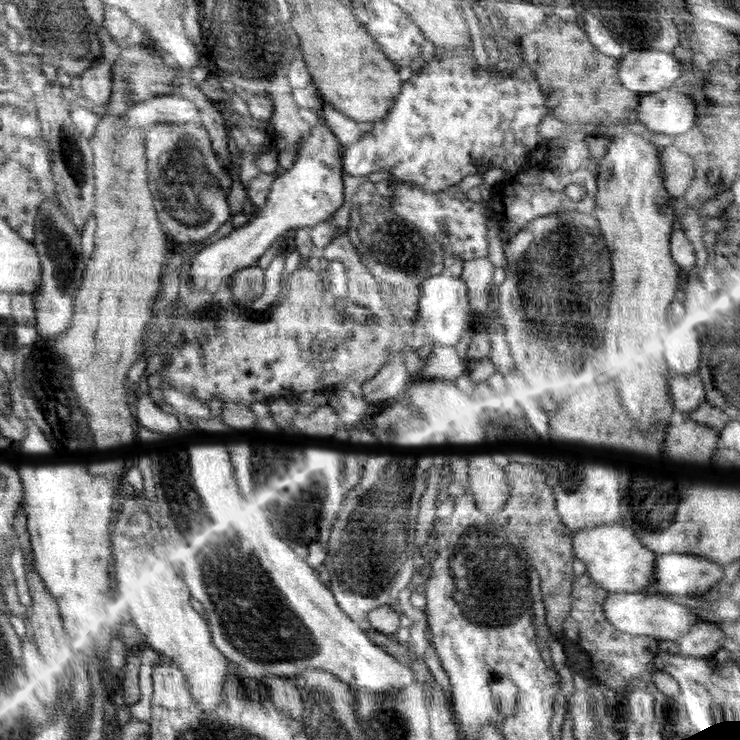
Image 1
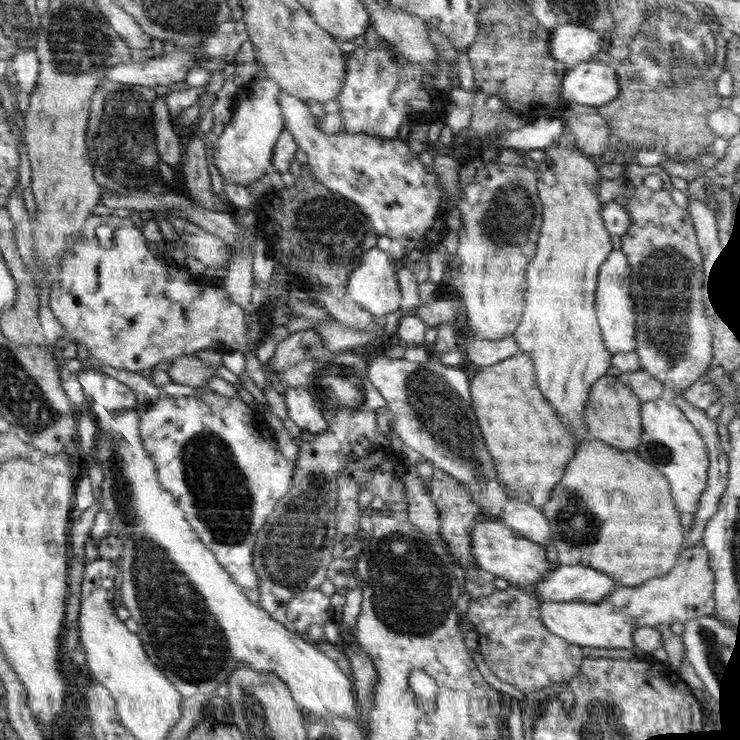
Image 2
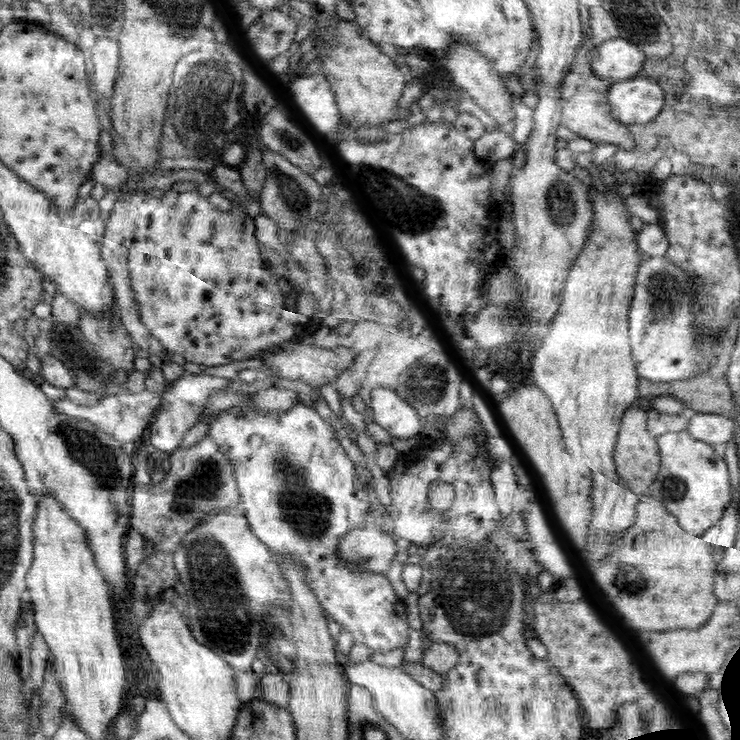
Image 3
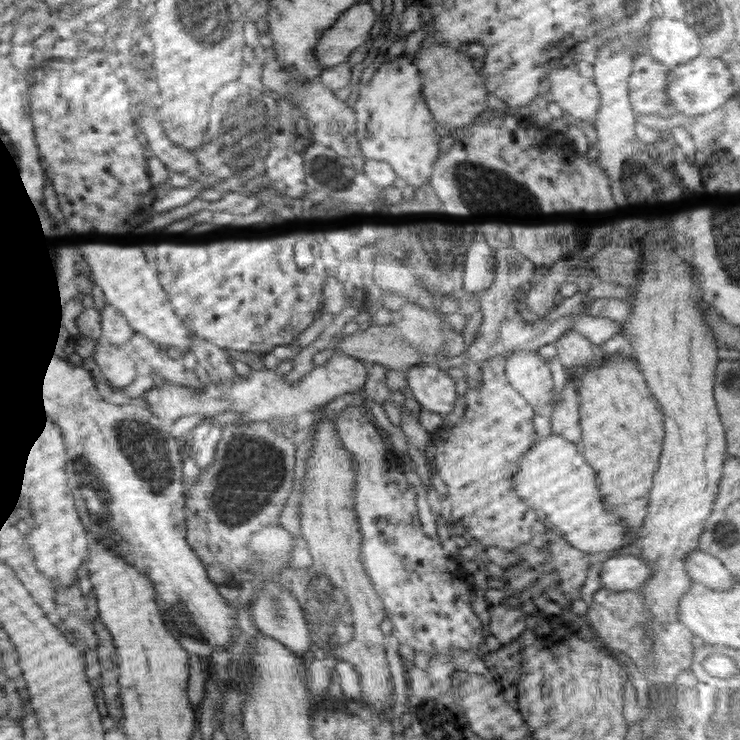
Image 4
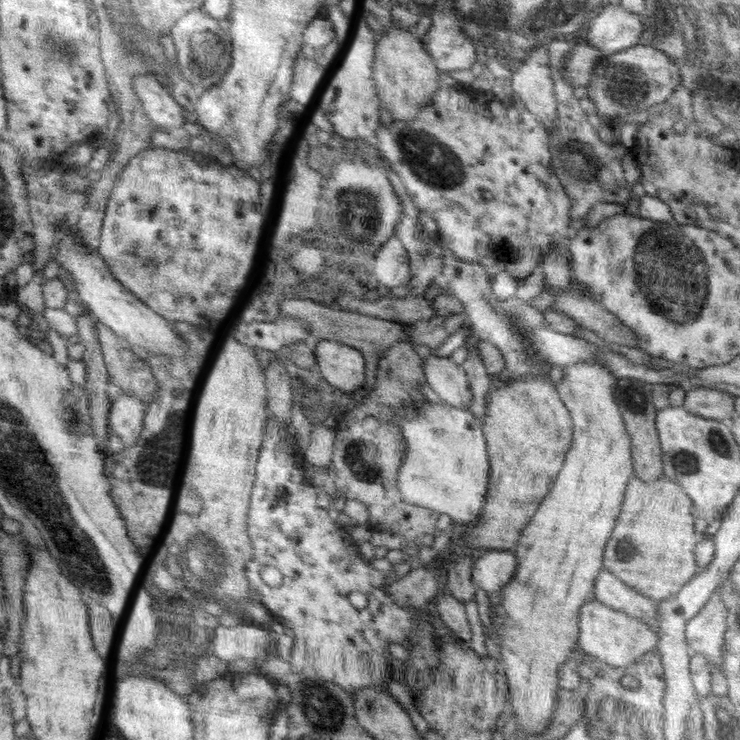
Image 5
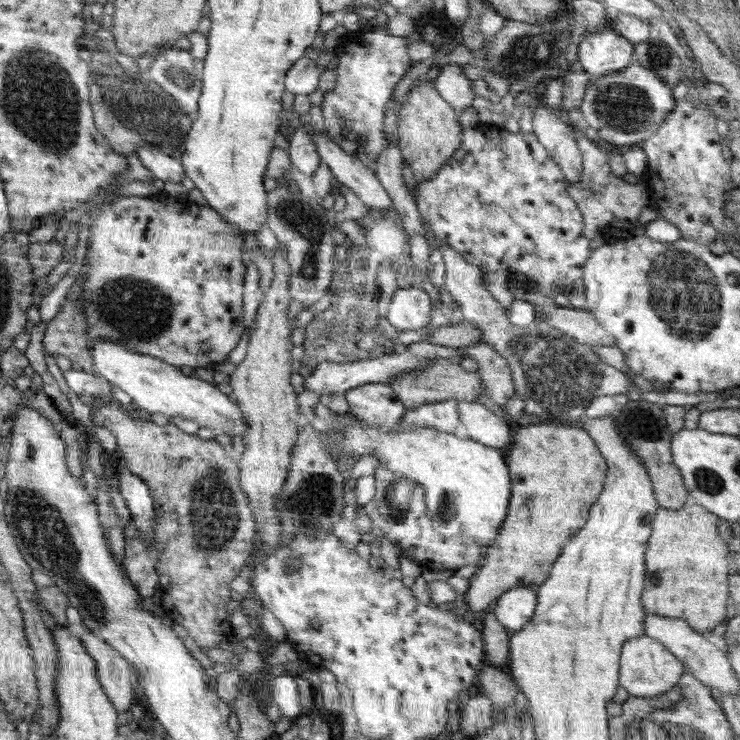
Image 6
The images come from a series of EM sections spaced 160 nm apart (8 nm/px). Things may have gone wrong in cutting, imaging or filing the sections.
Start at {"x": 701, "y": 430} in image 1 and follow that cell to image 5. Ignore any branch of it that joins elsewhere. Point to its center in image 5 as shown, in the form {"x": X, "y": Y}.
{"x": 633, "y": 397}

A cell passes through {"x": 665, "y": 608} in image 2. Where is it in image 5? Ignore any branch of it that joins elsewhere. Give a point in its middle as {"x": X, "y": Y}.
{"x": 618, "y": 639}

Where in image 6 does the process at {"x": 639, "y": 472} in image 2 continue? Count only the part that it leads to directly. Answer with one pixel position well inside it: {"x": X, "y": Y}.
{"x": 687, "y": 562}

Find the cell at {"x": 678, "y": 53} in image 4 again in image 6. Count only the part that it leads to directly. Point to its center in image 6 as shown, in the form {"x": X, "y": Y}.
{"x": 603, "y": 53}

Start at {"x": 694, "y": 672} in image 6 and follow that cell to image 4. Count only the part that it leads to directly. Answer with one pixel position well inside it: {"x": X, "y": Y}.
{"x": 703, "y": 568}

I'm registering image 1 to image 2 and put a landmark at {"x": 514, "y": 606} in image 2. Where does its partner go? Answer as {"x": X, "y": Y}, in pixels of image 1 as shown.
{"x": 592, "y": 600}

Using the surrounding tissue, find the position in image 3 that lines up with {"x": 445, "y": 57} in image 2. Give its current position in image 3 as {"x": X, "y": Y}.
{"x": 498, "y": 71}

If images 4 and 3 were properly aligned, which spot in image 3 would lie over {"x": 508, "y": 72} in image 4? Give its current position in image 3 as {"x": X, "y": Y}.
{"x": 437, "y": 83}

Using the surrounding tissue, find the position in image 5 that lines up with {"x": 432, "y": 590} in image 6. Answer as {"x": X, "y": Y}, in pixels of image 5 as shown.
{"x": 395, "y": 551}

